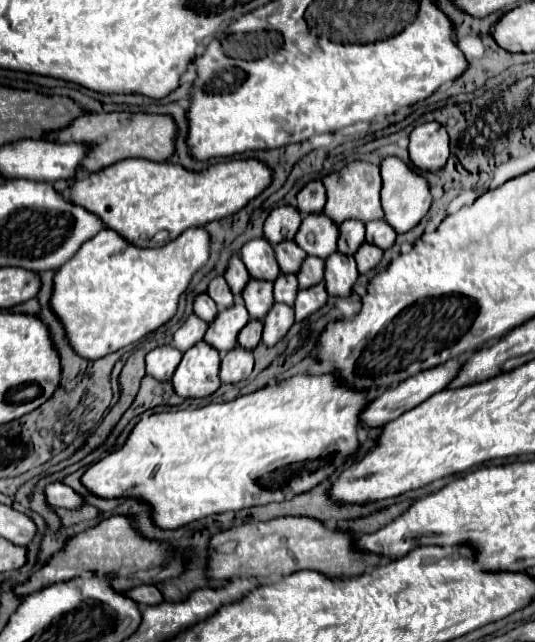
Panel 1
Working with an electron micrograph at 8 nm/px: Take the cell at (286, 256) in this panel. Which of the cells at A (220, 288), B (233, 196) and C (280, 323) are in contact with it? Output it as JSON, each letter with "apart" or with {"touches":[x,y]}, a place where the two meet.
{"A":"apart","B":"apart","C":"apart"}

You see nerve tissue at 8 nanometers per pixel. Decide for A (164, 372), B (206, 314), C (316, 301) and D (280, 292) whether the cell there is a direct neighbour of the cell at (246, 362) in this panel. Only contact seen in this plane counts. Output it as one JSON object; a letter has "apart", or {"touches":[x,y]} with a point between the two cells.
{"A":"apart","B":"apart","C":"apart","D":"apart"}

